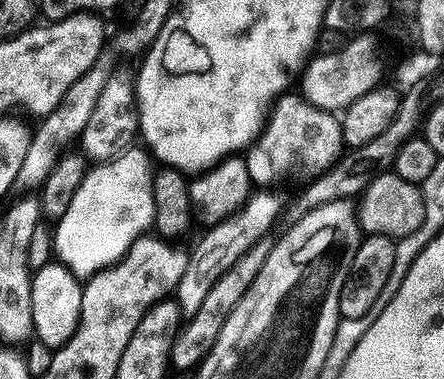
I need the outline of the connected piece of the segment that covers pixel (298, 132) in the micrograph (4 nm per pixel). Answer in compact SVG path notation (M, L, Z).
M288 91L272 104L263 130L251 142L245 156L252 182L259 187L269 187L294 167L298 157L307 156L318 167L330 167L344 149L340 118L334 112L313 107L298 92Z

